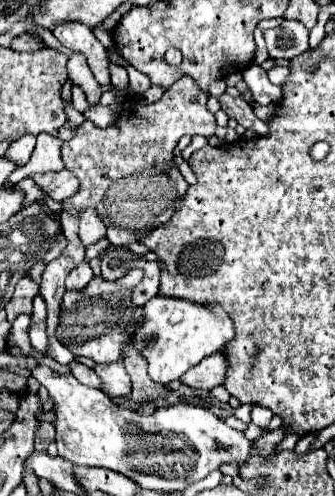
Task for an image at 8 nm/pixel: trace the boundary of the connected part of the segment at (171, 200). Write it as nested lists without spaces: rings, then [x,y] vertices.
[[[182,75],[170,89],[162,95],[160,101],[142,105],[136,99],[128,99],[122,105],[122,113],[116,113],[116,121],[108,127],[96,127],[90,119],[84,119],[82,125],[74,129],[74,137],[64,141],[62,159],[64,165],[80,179],[80,189],[72,197],[62,201],[60,223],[62,233],[68,241],[66,249],[56,261],[46,265],[42,275],[40,293],[48,305],[48,355],[62,365],[74,361],[70,349],[66,349],[54,337],[58,325],[60,299],[64,295],[64,281],[68,273],[84,259],[86,245],[78,237],[80,213],[86,207],[98,209],[98,217],[106,225],[106,237],[112,245],[128,245],[146,237],[154,227],[170,221],[172,213],[182,205],[188,183],[184,181],[180,169],[176,167],[174,149],[182,135],[204,135],[212,137],[216,131],[216,117],[206,107],[206,95],[198,89],[196,81],[190,75]]]

